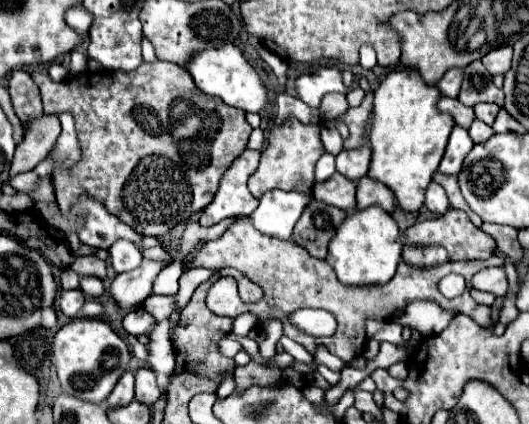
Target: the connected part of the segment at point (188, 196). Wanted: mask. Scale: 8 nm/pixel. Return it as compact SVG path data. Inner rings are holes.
M143 62L131 72L87 70L83 76L69 76L63 82L51 82L49 74L41 70L29 72L39 86L45 114L73 114L83 150L83 158L75 168L59 168L53 174L57 206L65 212L81 192L89 192L95 200L99 198L111 214L135 228L141 236L163 236L193 212L209 206L227 166L231 166L231 162L245 150L253 130L247 124L243 110L223 104L221 98L203 94L191 80L189 72L173 62Z

